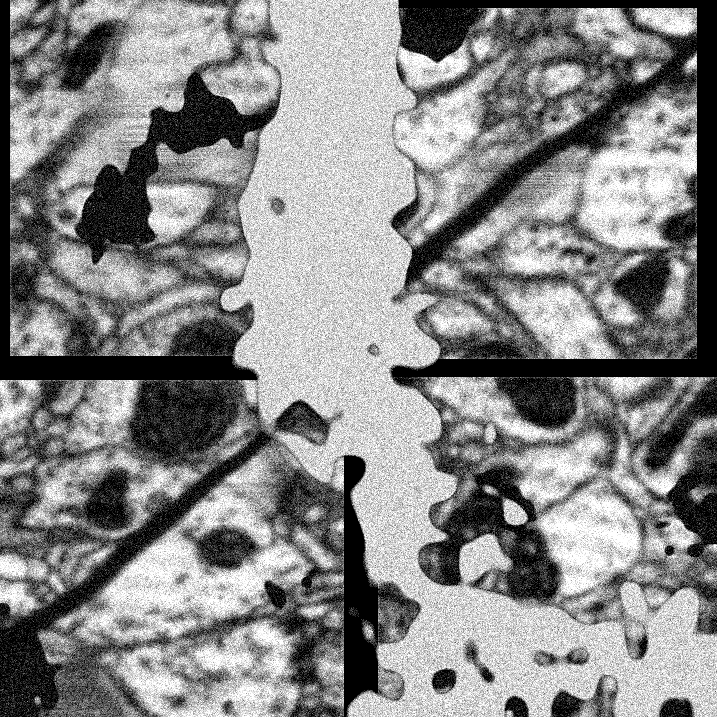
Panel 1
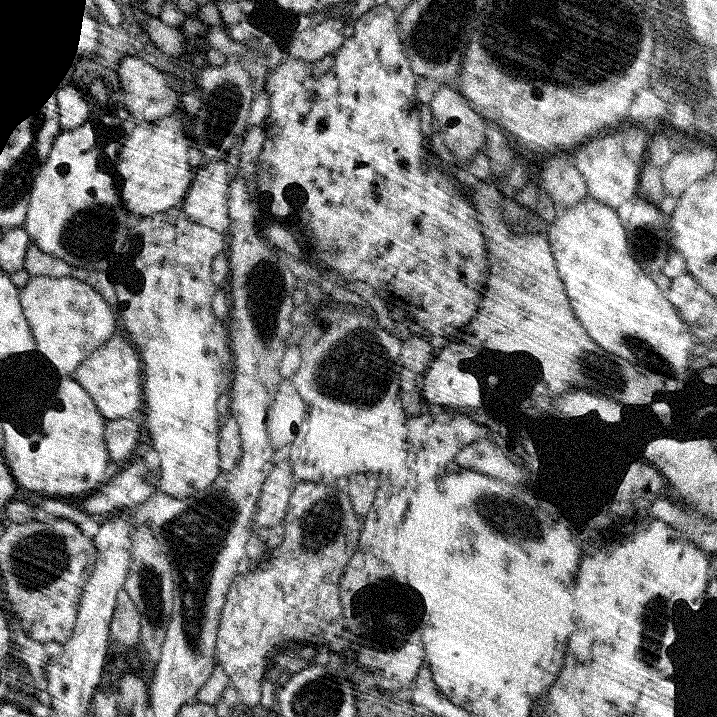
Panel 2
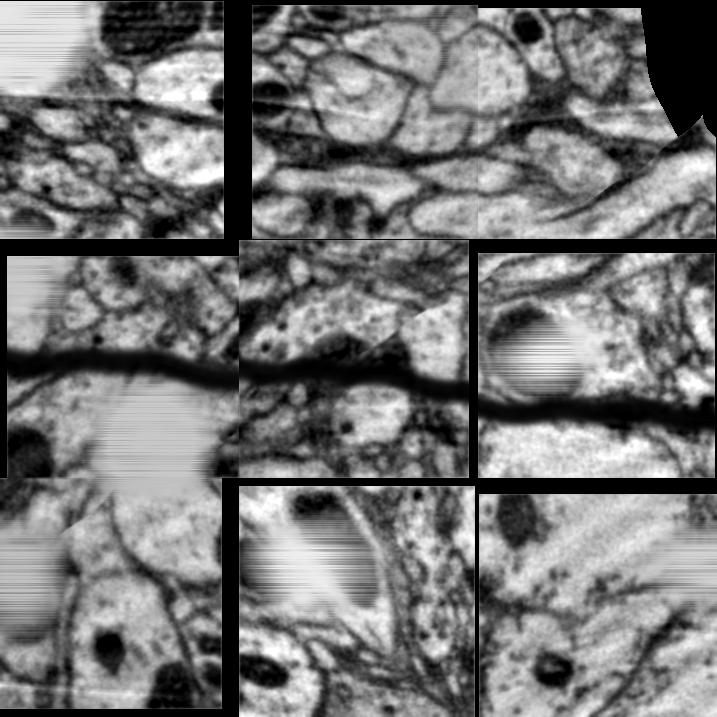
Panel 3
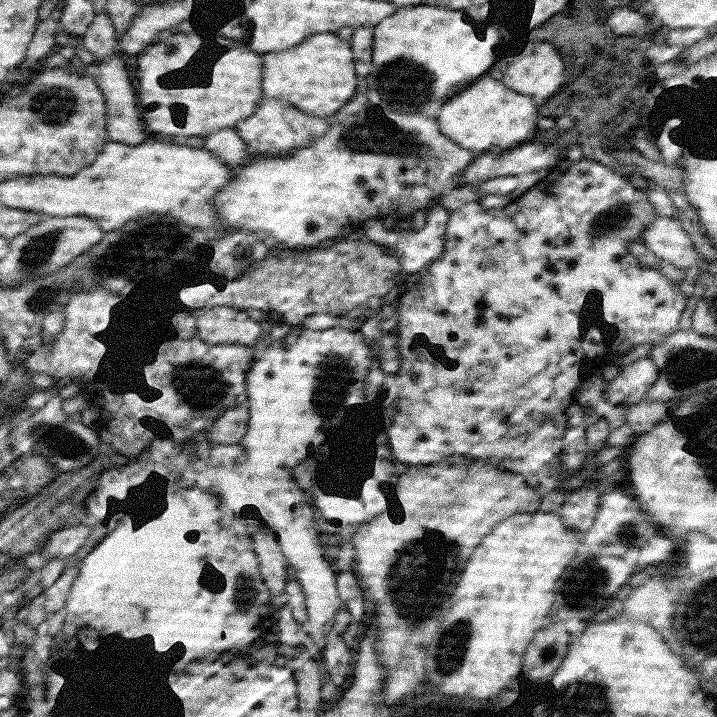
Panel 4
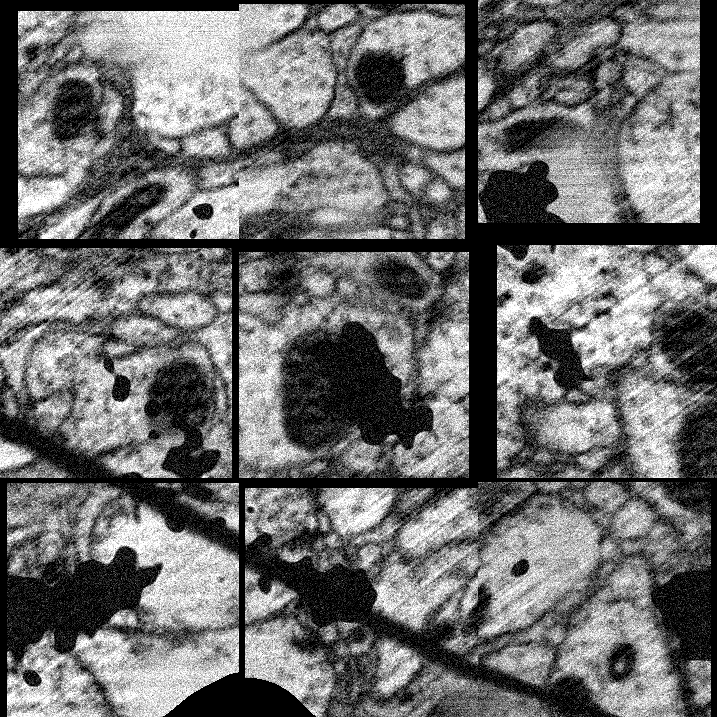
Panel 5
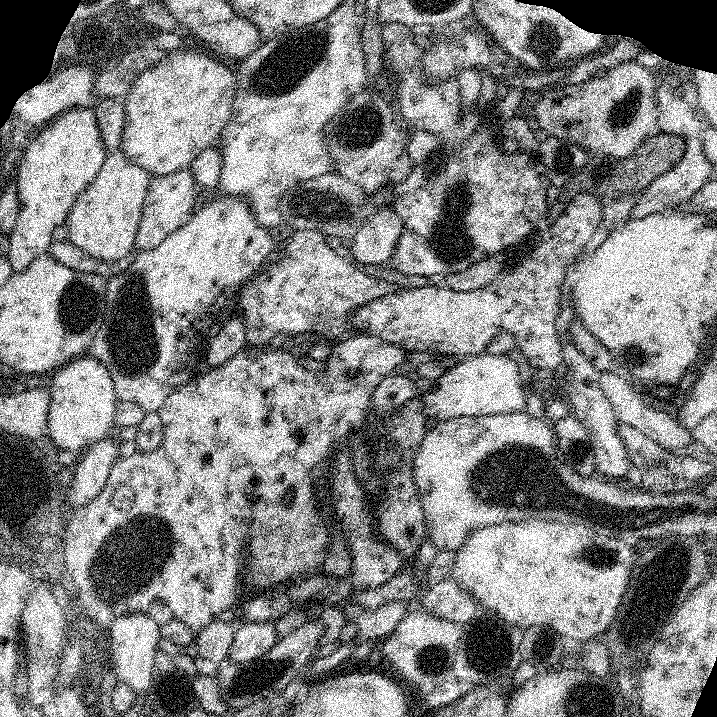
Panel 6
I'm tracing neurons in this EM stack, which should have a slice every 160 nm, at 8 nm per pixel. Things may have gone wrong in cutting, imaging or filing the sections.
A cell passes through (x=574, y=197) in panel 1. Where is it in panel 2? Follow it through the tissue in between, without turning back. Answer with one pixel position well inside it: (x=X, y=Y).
(x=312, y=46)

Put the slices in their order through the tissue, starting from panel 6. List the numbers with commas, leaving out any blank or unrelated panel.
6, 4, 2, 5, 3, 1

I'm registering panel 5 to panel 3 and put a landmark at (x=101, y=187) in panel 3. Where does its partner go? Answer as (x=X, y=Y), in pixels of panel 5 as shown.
(x=515, y=106)

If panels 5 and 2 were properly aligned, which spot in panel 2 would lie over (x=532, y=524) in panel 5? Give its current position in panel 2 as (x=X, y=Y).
(x=558, y=246)

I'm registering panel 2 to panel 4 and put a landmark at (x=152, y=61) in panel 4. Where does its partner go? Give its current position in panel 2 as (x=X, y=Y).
(x=33, y=464)

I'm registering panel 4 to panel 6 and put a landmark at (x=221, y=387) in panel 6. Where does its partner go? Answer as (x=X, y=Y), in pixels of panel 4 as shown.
(x=429, y=261)

